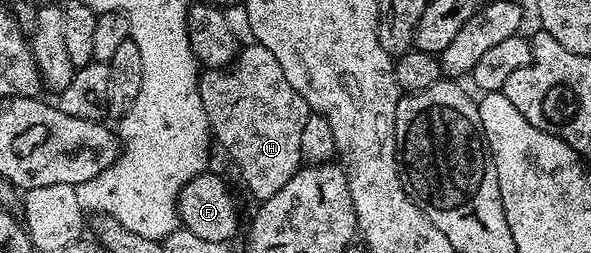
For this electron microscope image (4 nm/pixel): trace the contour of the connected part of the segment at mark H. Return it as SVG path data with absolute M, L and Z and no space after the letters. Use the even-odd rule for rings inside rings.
M250 44L240 48L230 67L207 69L199 78L199 94L214 140L223 144L224 151L235 160L248 191L256 197L256 202L262 203L277 195L277 191L281 191L281 187L285 187L285 183L289 183L304 164L301 131L305 131L309 110L305 99L289 87L289 79L285 79L285 71L281 71L281 63L273 59L273 54L261 44Z

